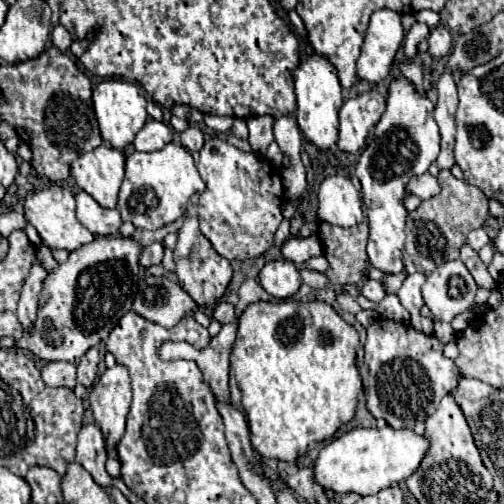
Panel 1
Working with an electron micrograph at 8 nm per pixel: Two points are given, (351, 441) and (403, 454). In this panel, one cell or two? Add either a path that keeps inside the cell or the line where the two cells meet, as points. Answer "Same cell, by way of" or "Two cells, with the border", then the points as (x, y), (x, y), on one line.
Same cell, by way of (360, 455)

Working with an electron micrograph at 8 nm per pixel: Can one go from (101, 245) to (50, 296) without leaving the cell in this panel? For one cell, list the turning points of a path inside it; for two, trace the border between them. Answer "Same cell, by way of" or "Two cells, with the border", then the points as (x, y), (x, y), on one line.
Same cell, by way of (73, 268)

